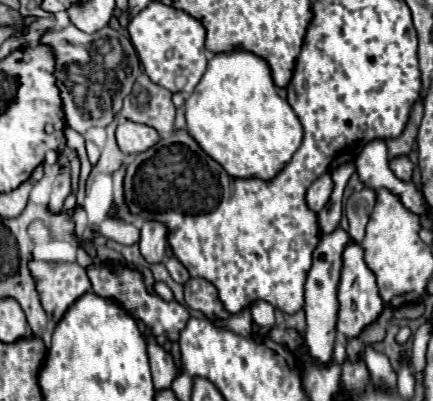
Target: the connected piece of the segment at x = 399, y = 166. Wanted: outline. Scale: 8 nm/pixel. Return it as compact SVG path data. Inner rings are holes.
M396 156L394 160L390 160L390 168L396 176L412 176L412 162L408 156Z

